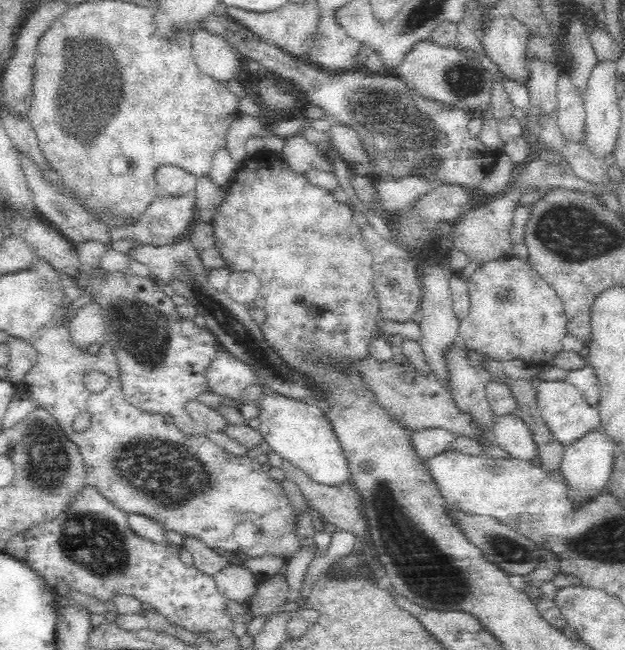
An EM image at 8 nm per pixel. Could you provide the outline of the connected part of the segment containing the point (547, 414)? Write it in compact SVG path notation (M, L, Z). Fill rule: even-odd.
M566 380L564 382L536 382L536 390L538 390L538 408L540 408L540 416L546 424L546 428L550 430L552 438L562 446L574 446L576 442L582 442L582 438L588 438L590 434L598 434L604 430L602 426L602 418L598 408L590 406L584 396L570 386Z

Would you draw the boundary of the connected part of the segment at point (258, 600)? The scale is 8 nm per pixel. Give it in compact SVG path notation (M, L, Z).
M276 576L270 578L266 582L260 582L252 600L250 600L250 608L252 612L258 616L262 614L270 614L272 610L278 610L284 606L284 602L288 600L288 592L292 588L288 586L288 578L286 576Z

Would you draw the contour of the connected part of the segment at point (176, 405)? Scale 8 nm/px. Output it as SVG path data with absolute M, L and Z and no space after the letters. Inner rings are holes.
M80 266L74 276L74 284L82 290L82 294L88 294L92 300L92 306L98 306L102 320L104 338L102 344L110 346L112 356L116 358L116 372L120 380L120 388L124 394L124 400L132 406L136 406L142 412L148 414L160 414L160 416L172 416L174 426L178 426L182 432L192 434L198 430L196 420L188 412L188 406L198 400L200 394L210 392L210 380L208 370L212 362L218 360L218 354L224 352L218 338L212 330L206 326L200 328L194 324L194 320L180 316L172 296L168 296L164 290L158 288L156 278L140 278L132 272L110 272L102 266Z

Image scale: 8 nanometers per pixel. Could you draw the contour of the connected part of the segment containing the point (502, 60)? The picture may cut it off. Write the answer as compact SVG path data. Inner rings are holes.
M510 14L490 22L490 30L484 38L486 54L494 64L498 64L500 74L518 86L528 88L532 80L532 64L526 56L528 52L528 26L514 20Z

